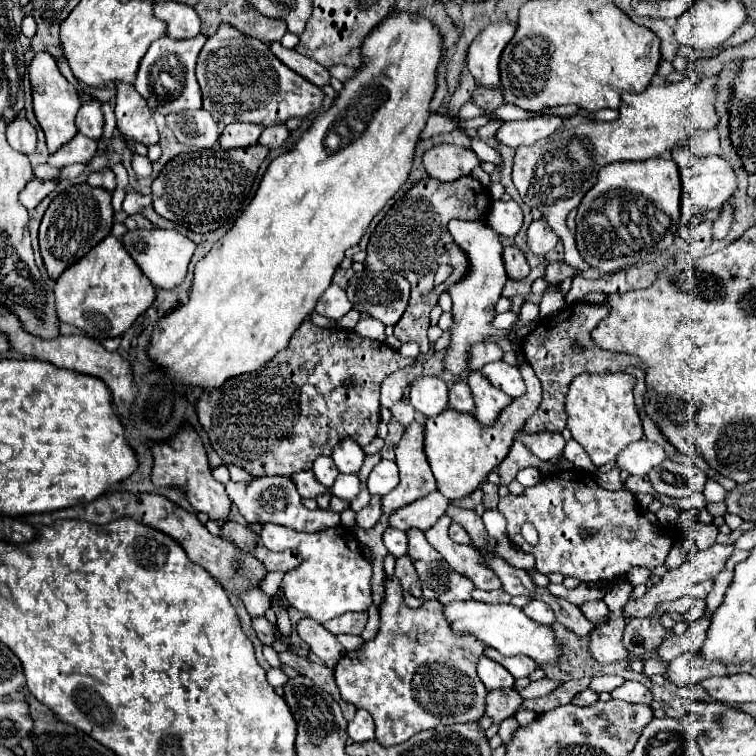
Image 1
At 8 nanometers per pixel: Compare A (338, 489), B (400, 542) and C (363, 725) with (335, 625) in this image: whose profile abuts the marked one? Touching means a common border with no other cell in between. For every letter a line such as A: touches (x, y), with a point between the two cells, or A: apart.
A: apart
B: apart
C: apart

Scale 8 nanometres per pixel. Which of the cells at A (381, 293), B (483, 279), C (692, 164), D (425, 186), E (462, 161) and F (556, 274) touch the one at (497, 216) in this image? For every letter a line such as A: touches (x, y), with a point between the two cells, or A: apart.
A: apart
B: touches (493, 229)
C: apart
D: touches (488, 208)
E: apart
F: apart

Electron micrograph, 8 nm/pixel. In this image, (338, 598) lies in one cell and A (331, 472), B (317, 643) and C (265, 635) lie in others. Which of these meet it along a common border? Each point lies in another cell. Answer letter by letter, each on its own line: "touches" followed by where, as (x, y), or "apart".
A: apart
B: touches (314, 619)
C: apart

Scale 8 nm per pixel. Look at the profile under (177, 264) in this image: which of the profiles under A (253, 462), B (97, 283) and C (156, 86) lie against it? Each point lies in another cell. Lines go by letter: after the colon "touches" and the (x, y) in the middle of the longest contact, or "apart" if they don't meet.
A: apart
B: touches (137, 264)
C: apart

